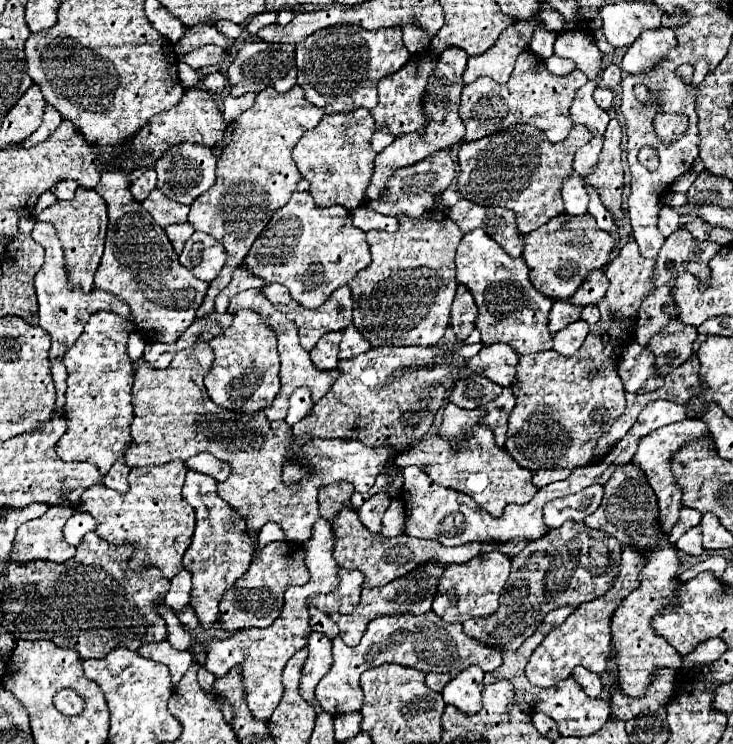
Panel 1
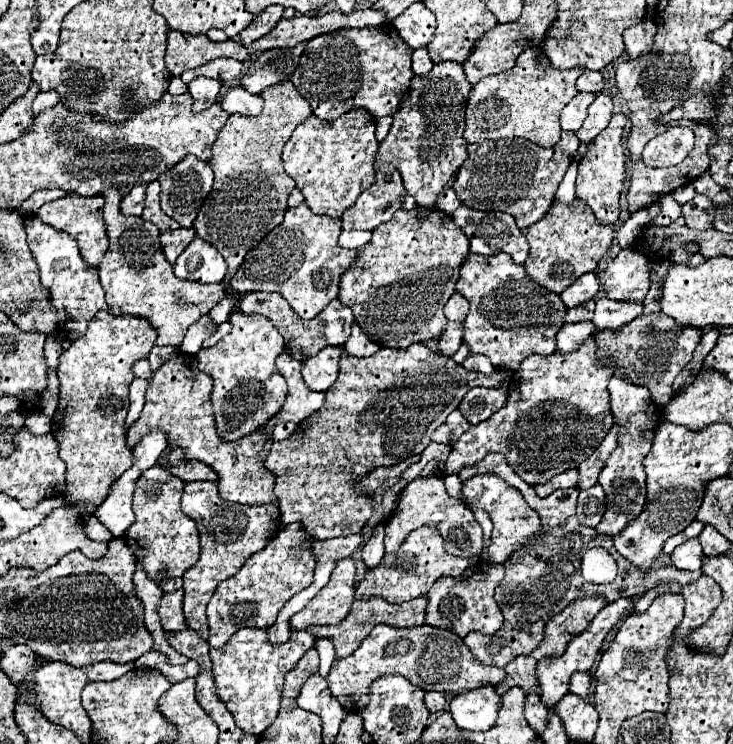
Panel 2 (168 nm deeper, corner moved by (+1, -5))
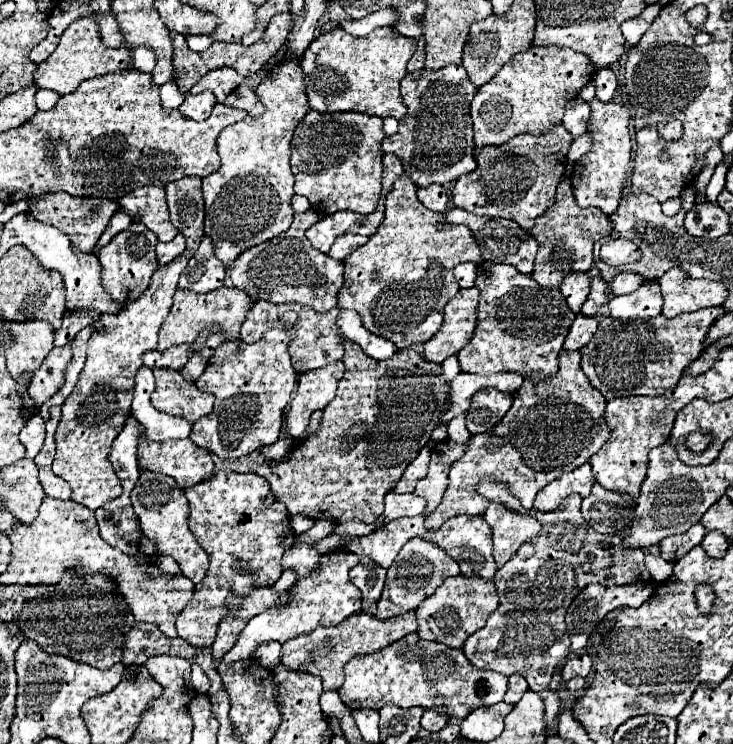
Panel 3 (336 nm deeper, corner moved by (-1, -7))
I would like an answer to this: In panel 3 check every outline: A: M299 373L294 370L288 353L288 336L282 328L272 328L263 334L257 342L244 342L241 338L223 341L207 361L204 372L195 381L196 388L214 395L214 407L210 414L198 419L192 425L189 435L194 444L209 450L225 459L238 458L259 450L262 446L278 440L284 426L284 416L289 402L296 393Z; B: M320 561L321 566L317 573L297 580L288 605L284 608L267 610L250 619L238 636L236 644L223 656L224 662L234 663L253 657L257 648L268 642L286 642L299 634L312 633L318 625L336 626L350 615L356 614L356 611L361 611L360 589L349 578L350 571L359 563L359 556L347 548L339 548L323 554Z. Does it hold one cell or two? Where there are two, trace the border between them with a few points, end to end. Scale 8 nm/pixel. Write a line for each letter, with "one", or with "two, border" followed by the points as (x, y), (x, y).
A: one
B: one

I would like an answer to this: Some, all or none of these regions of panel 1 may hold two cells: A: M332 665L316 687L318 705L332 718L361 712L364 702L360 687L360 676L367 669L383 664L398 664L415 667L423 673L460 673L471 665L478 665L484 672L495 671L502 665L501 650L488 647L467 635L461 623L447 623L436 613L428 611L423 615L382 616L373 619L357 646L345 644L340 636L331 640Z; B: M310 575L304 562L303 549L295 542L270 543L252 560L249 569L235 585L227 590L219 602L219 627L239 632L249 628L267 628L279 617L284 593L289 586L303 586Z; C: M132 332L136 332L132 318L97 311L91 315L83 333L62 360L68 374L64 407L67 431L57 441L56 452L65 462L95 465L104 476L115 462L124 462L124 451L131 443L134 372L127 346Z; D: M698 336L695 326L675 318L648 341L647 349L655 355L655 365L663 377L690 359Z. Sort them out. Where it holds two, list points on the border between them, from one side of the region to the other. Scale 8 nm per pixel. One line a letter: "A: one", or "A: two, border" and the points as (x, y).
A: one
B: one
C: one
D: one

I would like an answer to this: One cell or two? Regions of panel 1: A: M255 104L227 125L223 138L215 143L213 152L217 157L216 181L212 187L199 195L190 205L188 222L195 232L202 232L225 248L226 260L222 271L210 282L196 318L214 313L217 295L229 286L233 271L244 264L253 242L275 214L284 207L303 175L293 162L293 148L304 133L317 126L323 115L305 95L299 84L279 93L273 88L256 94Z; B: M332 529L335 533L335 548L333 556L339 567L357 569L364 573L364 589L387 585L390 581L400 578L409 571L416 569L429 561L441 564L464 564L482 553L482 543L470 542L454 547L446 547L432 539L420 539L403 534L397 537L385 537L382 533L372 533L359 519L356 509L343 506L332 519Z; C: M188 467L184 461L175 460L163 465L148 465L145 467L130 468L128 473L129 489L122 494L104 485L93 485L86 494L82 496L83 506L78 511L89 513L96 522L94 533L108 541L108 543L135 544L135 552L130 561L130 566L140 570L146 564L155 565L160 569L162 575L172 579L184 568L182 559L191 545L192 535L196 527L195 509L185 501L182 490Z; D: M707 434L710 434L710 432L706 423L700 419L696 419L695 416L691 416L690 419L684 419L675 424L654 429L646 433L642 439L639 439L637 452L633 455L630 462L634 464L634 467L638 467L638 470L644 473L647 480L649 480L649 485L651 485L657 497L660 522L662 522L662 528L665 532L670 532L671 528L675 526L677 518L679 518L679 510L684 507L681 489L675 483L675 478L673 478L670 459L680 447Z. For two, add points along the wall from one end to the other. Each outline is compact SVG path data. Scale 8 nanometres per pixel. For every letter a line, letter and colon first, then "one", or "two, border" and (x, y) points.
A: one
B: one
C: one
D: one

